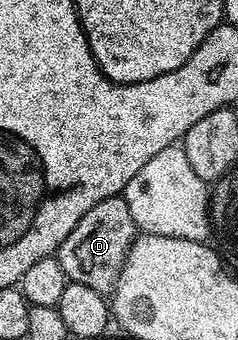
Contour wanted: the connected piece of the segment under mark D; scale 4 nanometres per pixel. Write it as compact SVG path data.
M124 197L99 201L95 209L87 209L83 221L67 233L67 237L55 252L59 265L63 265L63 273L69 282L79 285L88 285L95 289L95 293L109 297L112 296L119 275L125 264L127 253L131 249L139 229L131 217L131 209L127 209Z

